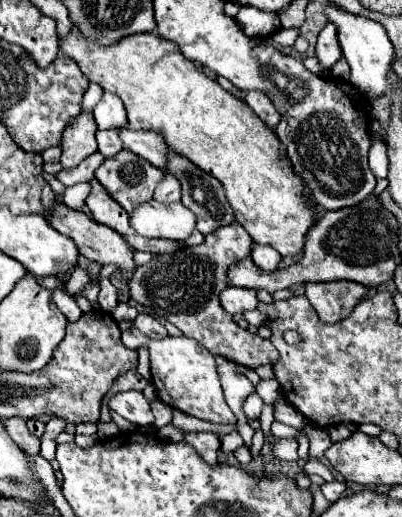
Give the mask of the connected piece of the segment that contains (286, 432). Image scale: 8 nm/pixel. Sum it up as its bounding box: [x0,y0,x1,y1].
[271,421,297,438]

